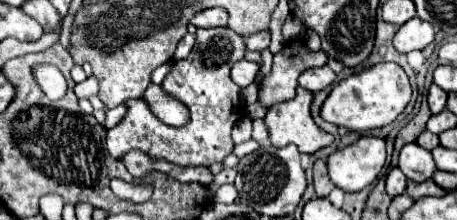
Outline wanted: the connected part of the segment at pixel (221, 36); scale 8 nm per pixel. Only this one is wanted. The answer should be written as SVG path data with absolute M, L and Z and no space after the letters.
M228 27L216 29L198 29L196 45L190 55L182 61L174 61L170 73L166 75L162 89L174 99L182 101L190 109L190 123L186 127L168 127L162 123L144 99L126 101L128 113L126 117L112 129L108 129L108 151L112 157L122 157L130 149L142 149L152 157L166 159L178 165L204 165L210 167L214 163L222 163L226 155L230 155L234 143L230 139L230 131L234 123L242 117L242 101L240 87L236 87L230 79L230 67L240 61L246 53L244 39Z

